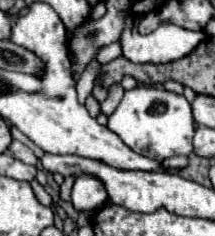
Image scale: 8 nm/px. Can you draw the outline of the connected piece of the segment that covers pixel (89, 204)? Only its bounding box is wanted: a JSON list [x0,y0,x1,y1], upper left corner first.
[71,175,107,213]

